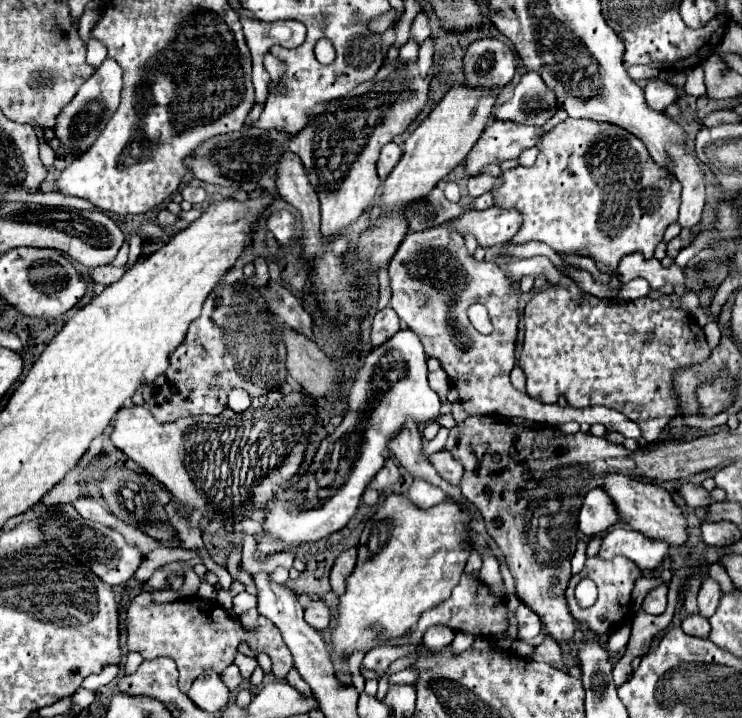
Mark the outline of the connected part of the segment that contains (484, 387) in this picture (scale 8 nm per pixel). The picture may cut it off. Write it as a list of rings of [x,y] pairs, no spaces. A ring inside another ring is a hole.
[[[442,224],[422,232],[408,232],[392,256],[388,270],[392,286],[390,306],[400,320],[420,336],[426,354],[440,360],[442,370],[446,370],[452,386],[460,394],[460,404],[466,414],[498,414],[530,422],[546,422],[552,426],[566,422],[602,424],[606,430],[624,434],[624,438],[640,440],[638,424],[618,410],[608,406],[576,410],[572,406],[544,404],[510,384],[510,370],[516,364],[514,352],[520,320],[518,284],[498,264],[470,256],[464,238],[452,226]],[[476,302],[484,304],[490,312],[494,324],[490,336],[482,336],[468,320],[468,306]]]

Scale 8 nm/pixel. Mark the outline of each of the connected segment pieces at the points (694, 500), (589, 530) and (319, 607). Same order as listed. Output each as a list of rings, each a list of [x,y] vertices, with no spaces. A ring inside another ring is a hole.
[[[686,482],[682,488],[680,488],[680,496],[686,500],[688,506],[692,508],[706,508],[710,506],[714,500],[710,498],[710,492],[704,490],[702,486],[696,486],[696,484],[690,484]]]
[[[596,488],[588,492],[582,504],[582,510],[580,510],[580,532],[582,534],[598,536],[606,532],[610,526],[614,526],[618,520],[620,516],[618,516],[616,504],[604,490]]]
[[[316,600],[316,602],[308,604],[306,622],[318,632],[328,628],[328,624],[330,624],[330,608],[324,604],[324,600]]]

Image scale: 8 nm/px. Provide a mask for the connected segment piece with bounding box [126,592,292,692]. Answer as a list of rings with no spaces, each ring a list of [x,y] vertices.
[[[140,592],[128,606],[126,632],[128,652],[140,652],[148,660],[168,656],[176,662],[180,670],[178,686],[182,692],[188,692],[192,682],[208,670],[222,674],[222,670],[234,662],[240,642],[246,642],[252,648],[254,658],[260,652],[268,654],[272,658],[274,676],[278,680],[286,680],[286,674],[292,668],[292,654],[288,652],[280,630],[272,626],[270,620],[260,616],[256,622],[256,630],[244,630],[244,626],[240,622],[234,622],[232,616],[216,600],[204,602],[194,596],[180,598],[170,604],[156,604],[148,592]]]

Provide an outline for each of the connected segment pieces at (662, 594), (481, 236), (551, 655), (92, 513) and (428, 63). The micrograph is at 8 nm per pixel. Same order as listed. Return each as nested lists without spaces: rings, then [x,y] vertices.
[[[652,588],[642,603],[644,612],[652,615],[660,615],[666,610],[666,594],[668,588]]]
[[[488,208],[488,210],[472,210],[464,216],[450,222],[456,230],[466,234],[474,234],[478,244],[488,248],[496,244],[510,242],[512,236],[520,230],[522,216],[518,210],[506,210],[506,208]]]
[[[544,638],[544,642],[534,648],[532,660],[536,660],[536,662],[548,662],[548,664],[562,662],[562,650],[560,650],[560,646],[552,638]]]
[[[80,496],[78,500],[72,502],[72,506],[78,510],[80,516],[84,516],[84,518],[88,518],[88,520],[106,524],[106,526],[110,526],[110,528],[118,528],[116,516],[112,516],[98,500],[94,500],[94,498],[90,498],[90,496]]]
[[[434,34],[430,38],[426,38],[420,46],[420,54],[418,54],[418,66],[420,66],[420,72],[428,72],[432,68],[432,60],[434,60],[434,52],[436,52],[436,46],[434,46]]]

